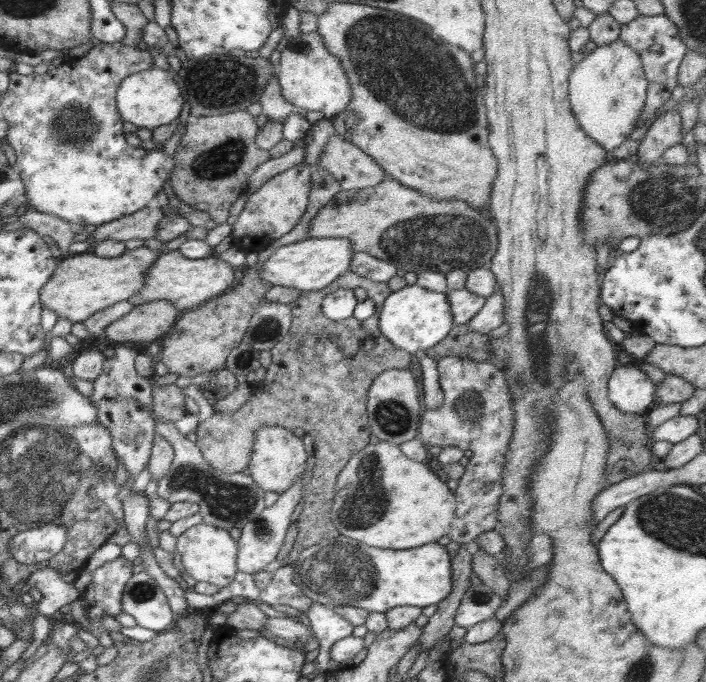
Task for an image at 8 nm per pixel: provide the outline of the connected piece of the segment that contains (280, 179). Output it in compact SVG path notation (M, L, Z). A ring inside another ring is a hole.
M304 163L264 182L248 196L248 201L232 225L233 246L247 252L259 253L272 241L288 234L306 212L310 191L311 168Z

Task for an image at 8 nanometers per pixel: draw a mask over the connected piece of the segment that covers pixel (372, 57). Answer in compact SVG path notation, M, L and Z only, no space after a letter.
M328 1L328 10L322 16L318 16L317 32L322 36L327 50L337 58L340 58L342 67L348 76L349 84L353 89L352 103L342 113L332 117L332 123L336 127L336 134L360 147L384 172L392 176L392 179L406 185L406 187L416 189L420 193L424 193L424 195L430 195L432 199L448 200L456 198L458 200L468 200L470 204L476 206L474 209L480 208L482 211L486 211L488 215L491 215L490 204L486 204L486 200L490 199L492 183L494 183L497 175L497 161L493 156L492 150L490 150L488 142L489 124L487 111L485 110L483 96L479 92L480 88L477 86L475 78L477 74L474 71L475 64L471 54L465 52L462 48L458 48L458 46L454 46L454 44L448 44L444 38L436 36L429 26L420 23L420 20L414 20L414 18L402 16L398 12L374 8L365 4Z

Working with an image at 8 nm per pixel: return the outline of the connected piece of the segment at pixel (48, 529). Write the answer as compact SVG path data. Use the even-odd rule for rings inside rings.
M57 524L39 525L18 532L9 545L11 560L20 564L36 564L50 559L63 550L66 532Z

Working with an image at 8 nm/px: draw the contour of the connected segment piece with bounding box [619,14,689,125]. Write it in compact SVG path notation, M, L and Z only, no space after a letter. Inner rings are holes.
M640 14L632 22L621 25L619 39L637 51L648 82L645 106L639 118L639 125L641 125L644 122L649 122L659 108L671 99L671 93L678 85L677 76L680 64L689 49L679 37L679 29L676 24L666 15L646 16Z

